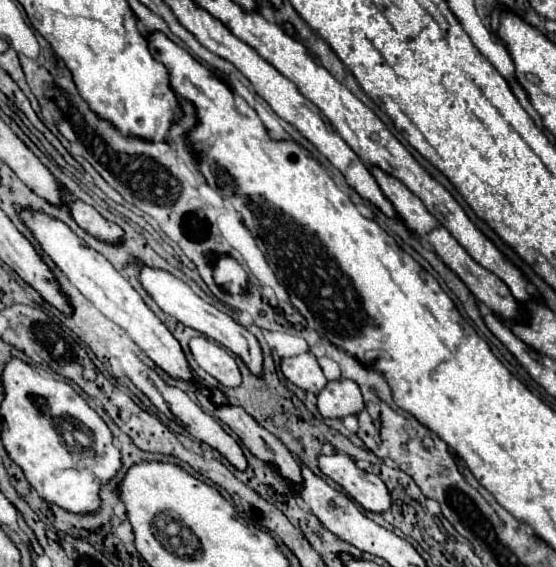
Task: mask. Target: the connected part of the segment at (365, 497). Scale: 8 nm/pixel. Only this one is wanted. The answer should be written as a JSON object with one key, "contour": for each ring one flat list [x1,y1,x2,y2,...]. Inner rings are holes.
{"contour":[[335,452,331,456,319,456,319,470,333,478,345,492,357,500,369,512,385,512,391,508,389,490,383,480,371,472,359,470,351,456,343,452]]}

